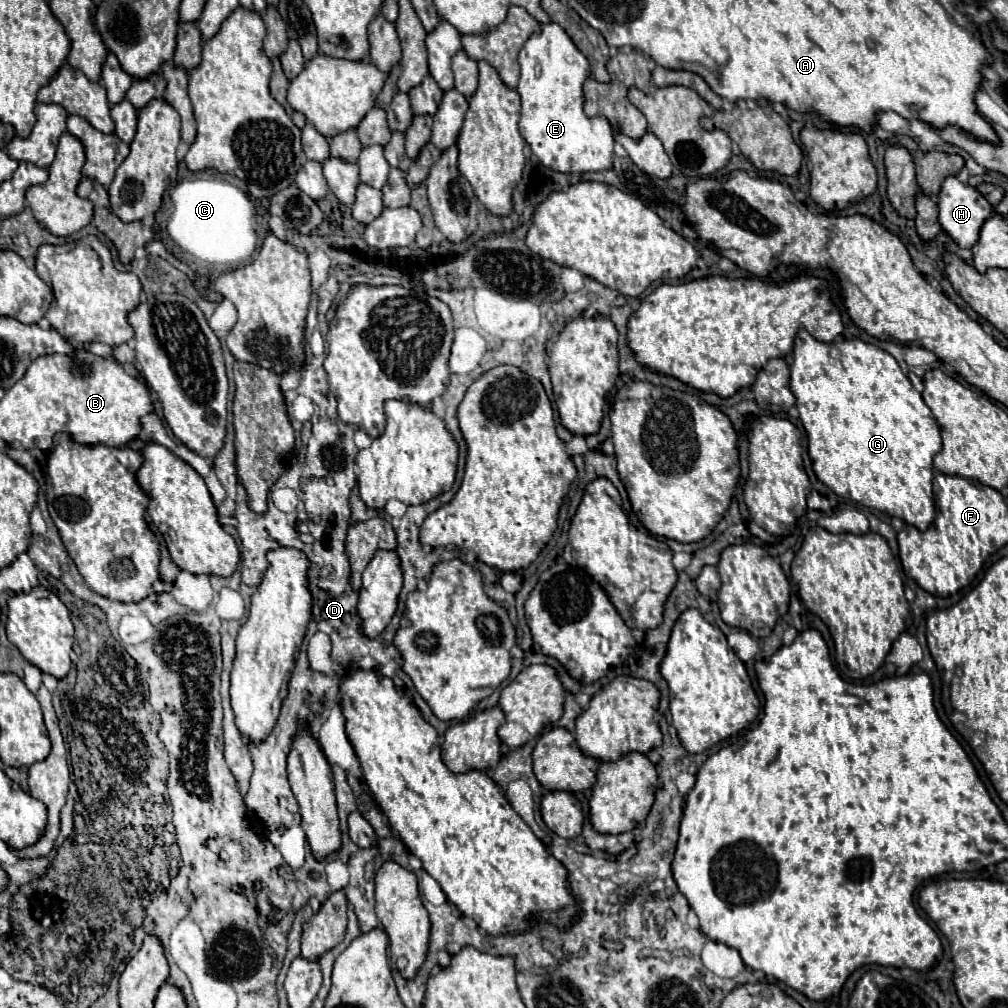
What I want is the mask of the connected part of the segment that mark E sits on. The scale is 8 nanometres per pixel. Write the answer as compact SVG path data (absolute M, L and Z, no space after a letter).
M556 22L542 24L542 30L532 34L526 44L520 50L520 82L518 82L518 94L522 98L522 112L520 112L520 134L532 148L532 152L540 158L540 162L552 170L560 172L594 172L604 170L612 162L612 126L604 116L586 116L584 114L584 96L582 96L582 84L590 76L590 64L586 56L576 48L576 44L570 40L570 36L564 32L564 28Z

